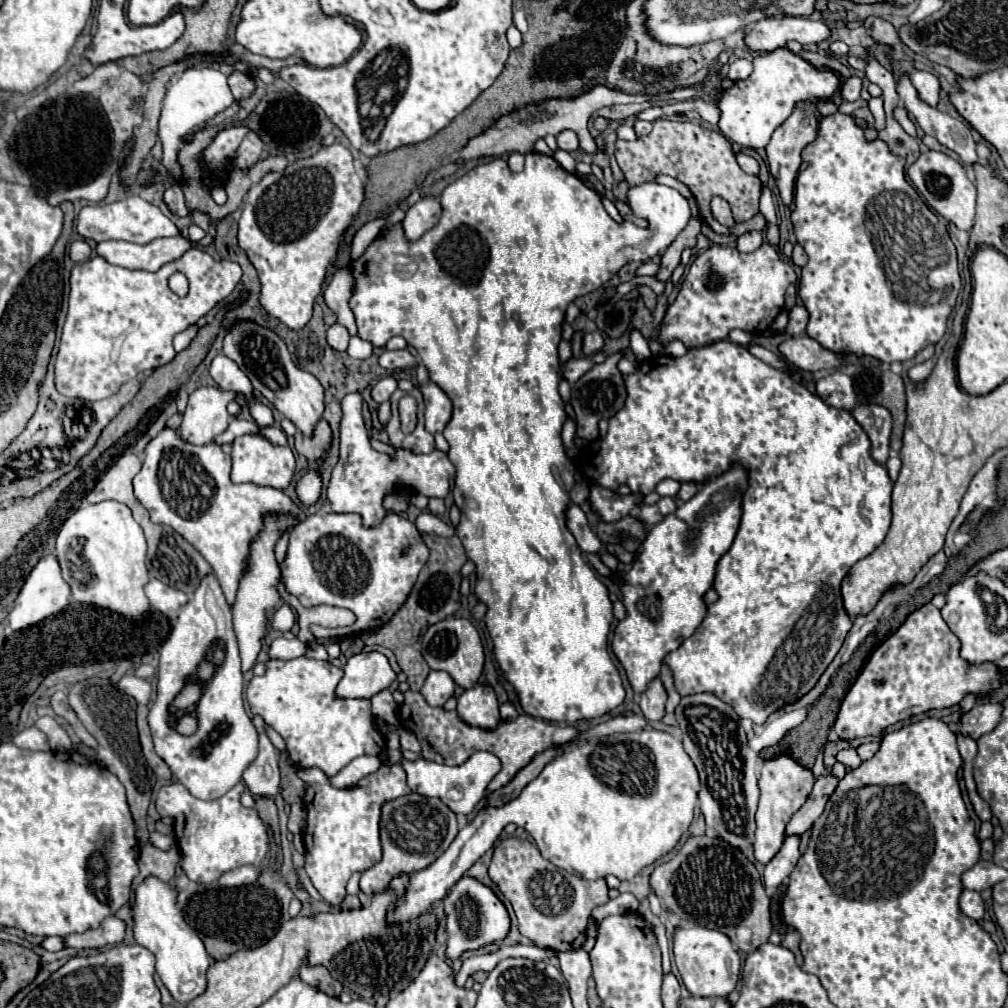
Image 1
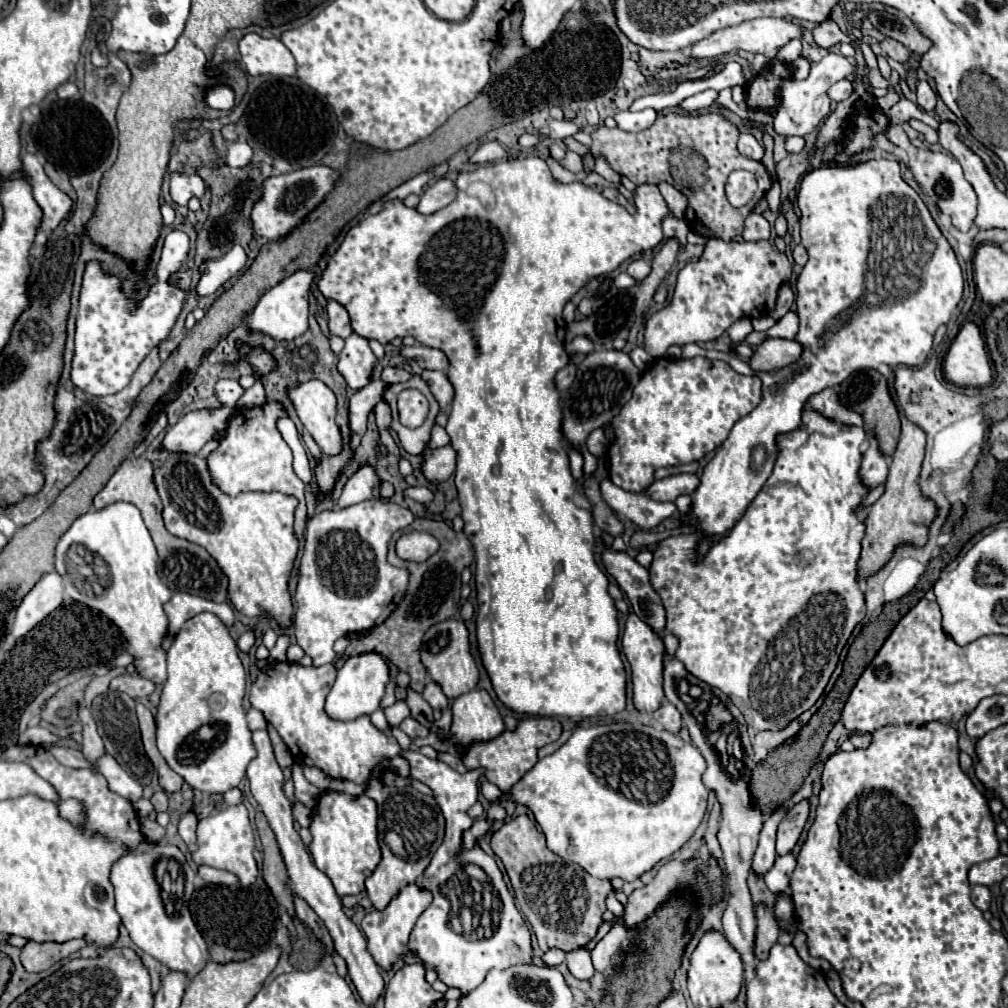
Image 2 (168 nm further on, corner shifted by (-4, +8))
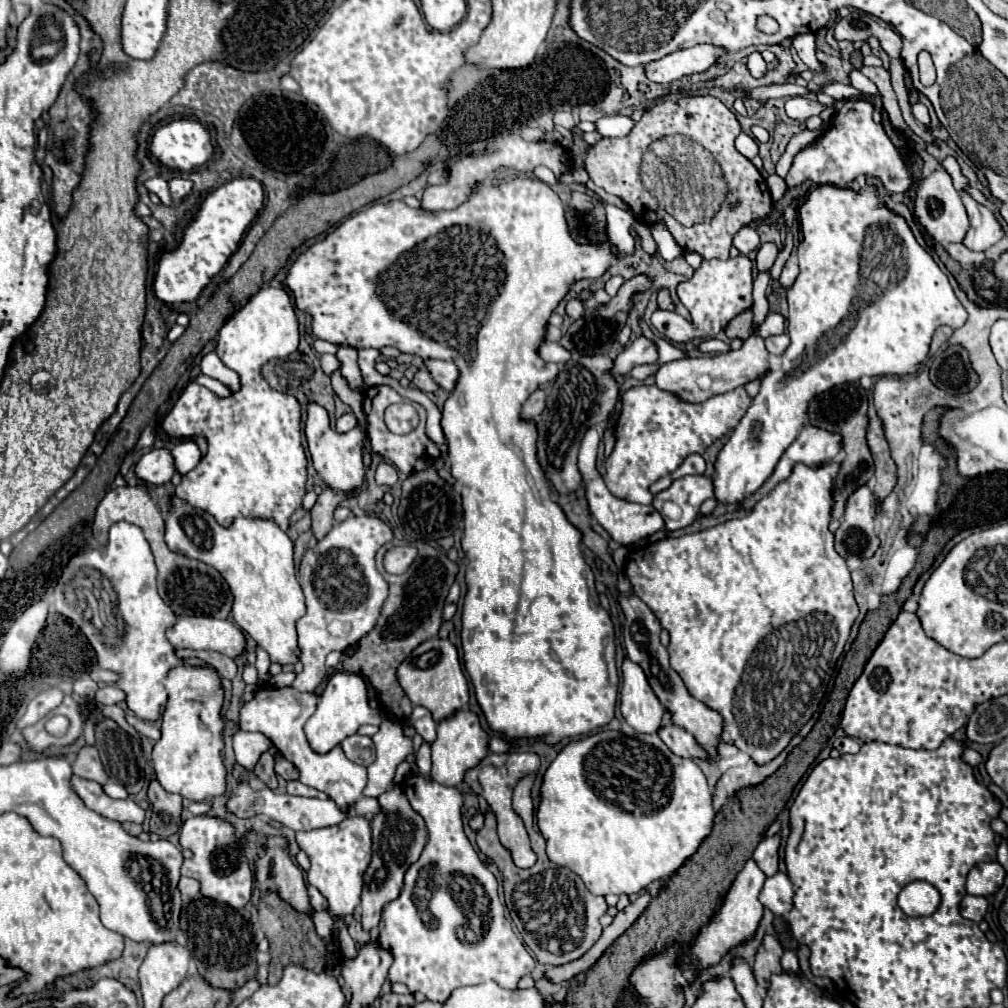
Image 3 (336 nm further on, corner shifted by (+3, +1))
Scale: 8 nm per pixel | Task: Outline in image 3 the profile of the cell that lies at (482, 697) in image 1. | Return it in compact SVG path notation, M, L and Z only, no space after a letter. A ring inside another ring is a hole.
M457 710L451 718L445 718L437 726L437 740L431 744L433 768L431 778L443 786L459 786L463 782L463 774L477 766L489 752L487 732L481 728L479 716L471 710Z

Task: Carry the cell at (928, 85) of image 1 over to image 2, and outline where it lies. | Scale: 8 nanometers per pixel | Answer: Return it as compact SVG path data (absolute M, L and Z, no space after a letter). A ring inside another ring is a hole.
M920 81L916 95L918 95L918 107L930 113L936 105L936 93L932 91L932 87L926 81Z

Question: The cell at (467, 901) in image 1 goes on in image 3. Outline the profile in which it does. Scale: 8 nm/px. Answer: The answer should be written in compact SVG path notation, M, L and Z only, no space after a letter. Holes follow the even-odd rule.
M421 774L407 776L407 780L403 780L403 790L411 806L425 818L429 828L429 842L421 858L407 870L401 896L389 902L383 910L379 942L391 948L395 956L389 968L389 980L403 982L411 992L423 992L433 1002L445 1002L455 988L479 984L483 978L491 978L509 990L517 988L517 982L533 970L535 960L527 952L523 940L515 936L511 922L505 918L505 906L499 902L497 880L493 872L479 860L463 832L463 792L457 786L443 786L435 780L425 780Z

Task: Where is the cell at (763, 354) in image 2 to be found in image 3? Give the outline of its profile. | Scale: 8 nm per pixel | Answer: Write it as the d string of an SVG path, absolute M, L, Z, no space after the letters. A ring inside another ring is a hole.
M757 272L755 282L753 282L753 332L745 340L745 344L739 350L731 350L727 354L717 354L717 356L701 356L701 358L685 358L685 360L675 360L663 364L657 374L655 374L655 384L667 392L673 392L681 396L687 402L703 402L715 394L723 394L729 390L735 390L737 386L743 386L751 380L763 378L771 366L769 366L769 352L763 344L763 338L759 336L759 326L769 313L769 303L767 301L767 286L769 286L769 272Z

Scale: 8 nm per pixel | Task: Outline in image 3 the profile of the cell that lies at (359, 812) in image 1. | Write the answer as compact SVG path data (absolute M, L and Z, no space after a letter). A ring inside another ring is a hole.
M347 816L337 826L327 826L319 830L297 832L297 844L303 848L311 860L311 870L307 872L307 882L315 886L329 902L329 912L335 916L347 916L361 902L363 874L371 862L371 826L363 816Z

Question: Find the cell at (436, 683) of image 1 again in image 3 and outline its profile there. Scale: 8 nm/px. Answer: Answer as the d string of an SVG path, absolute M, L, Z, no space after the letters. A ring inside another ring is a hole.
M415 706L415 708L413 708L413 714L409 716L409 720L411 720L411 724L415 726L415 730L423 736L425 742L431 744L431 742L435 740L437 722L433 720L433 716L431 716L431 712L429 712L427 708L423 708L423 706Z

